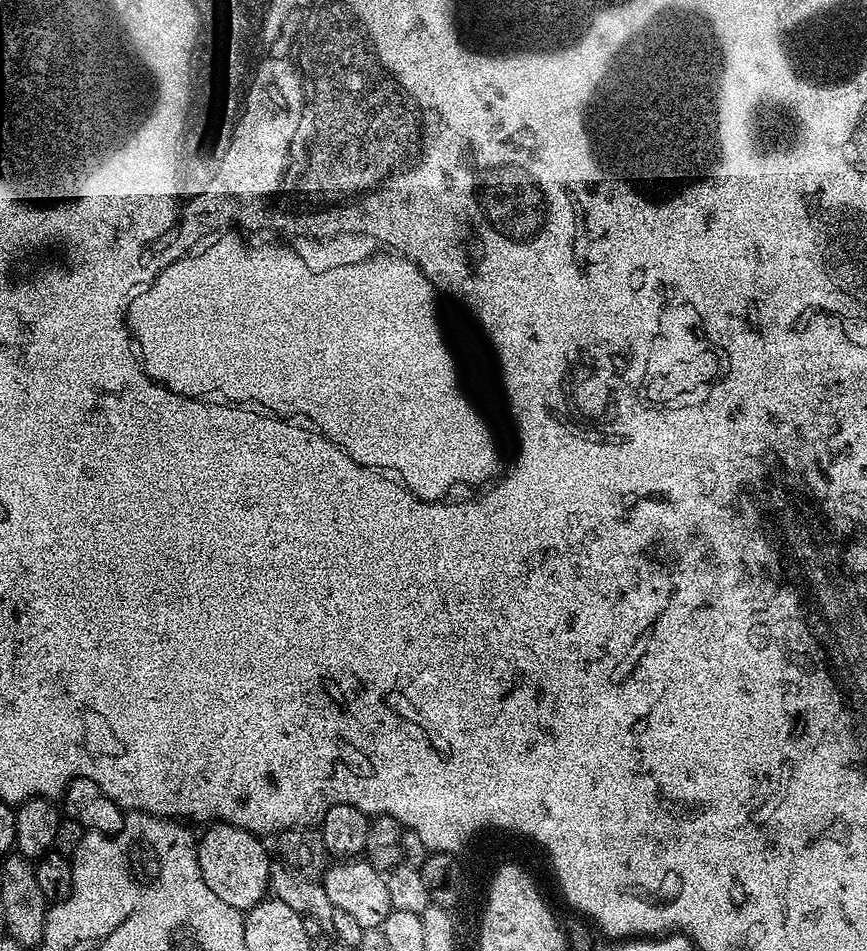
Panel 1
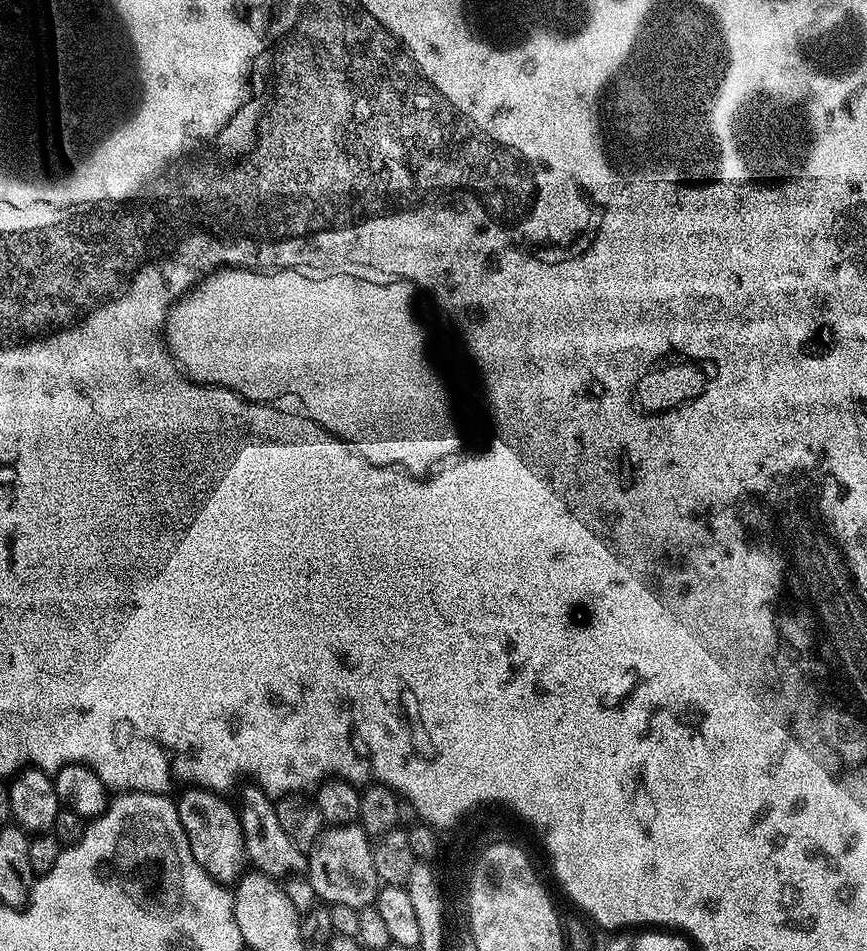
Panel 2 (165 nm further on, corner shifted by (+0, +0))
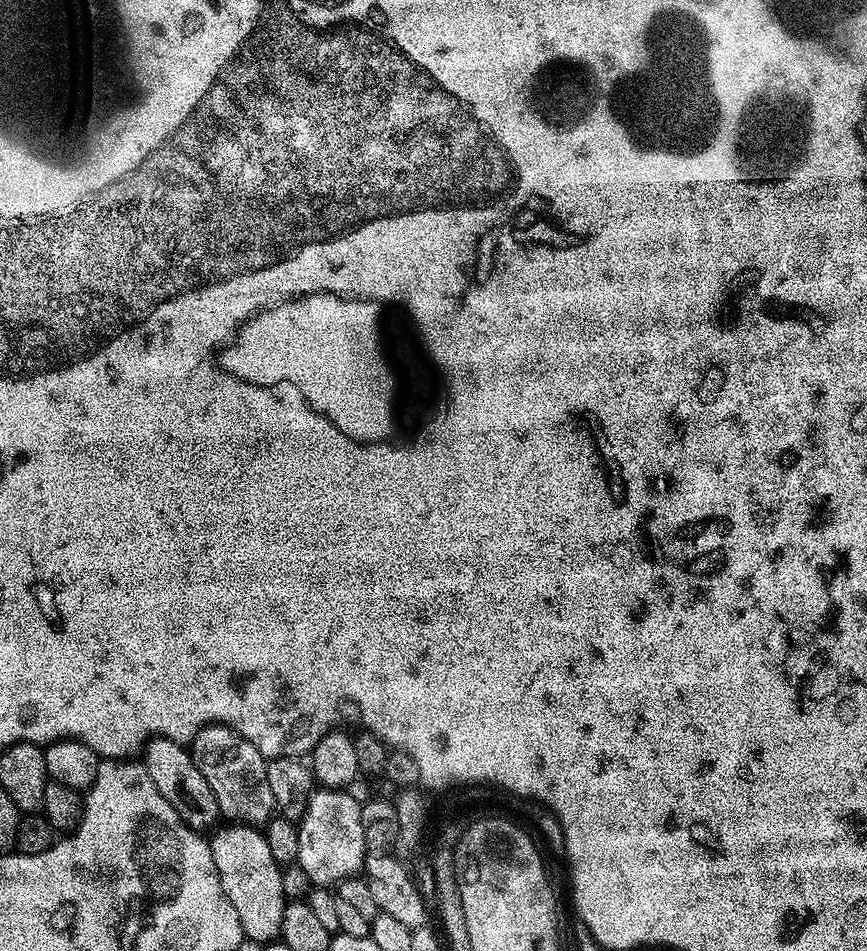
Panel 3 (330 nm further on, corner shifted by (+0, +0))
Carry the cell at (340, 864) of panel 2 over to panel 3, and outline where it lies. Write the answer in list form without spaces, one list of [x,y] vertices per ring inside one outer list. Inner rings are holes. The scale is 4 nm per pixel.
[[[320,788],[313,791],[306,814],[298,822],[298,858],[296,864],[306,872],[306,877],[314,886],[339,886],[346,880],[359,877],[364,871],[364,857],[369,855],[364,837],[366,817],[360,809],[361,801],[355,800],[351,796],[352,794],[351,791],[339,788]]]

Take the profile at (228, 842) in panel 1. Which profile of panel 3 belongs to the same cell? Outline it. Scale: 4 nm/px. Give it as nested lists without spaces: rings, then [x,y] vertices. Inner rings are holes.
[[[157,737],[148,741],[142,749],[142,763],[146,766],[146,774],[150,774],[154,786],[158,786],[158,794],[178,810],[178,818],[197,830],[211,829],[215,820],[221,819],[218,798],[214,798],[214,790],[210,790],[206,778],[202,778],[202,770],[194,762],[191,751],[185,745]]]

